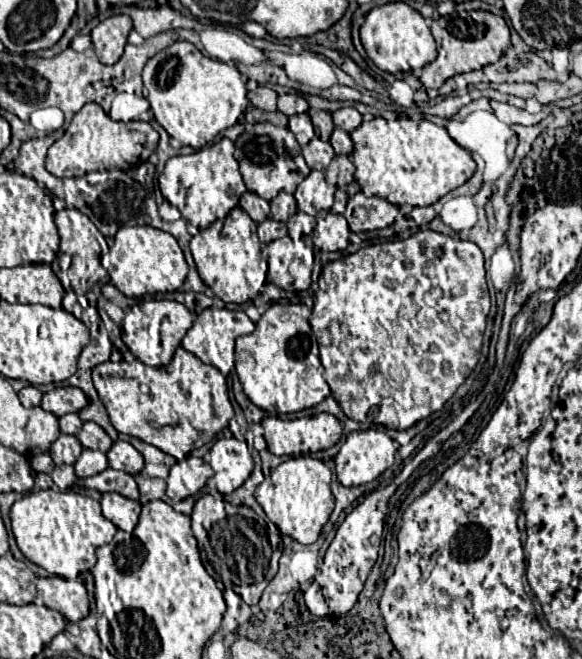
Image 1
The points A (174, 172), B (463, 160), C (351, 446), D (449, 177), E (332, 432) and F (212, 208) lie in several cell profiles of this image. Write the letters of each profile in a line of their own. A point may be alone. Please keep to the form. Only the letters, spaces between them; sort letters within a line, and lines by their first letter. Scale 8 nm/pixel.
A F
B D
C
E

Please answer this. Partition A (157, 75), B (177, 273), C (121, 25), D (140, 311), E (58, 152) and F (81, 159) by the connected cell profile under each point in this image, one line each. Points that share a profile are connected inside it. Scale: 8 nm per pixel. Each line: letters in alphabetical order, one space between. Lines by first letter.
A
B
C
D
E F

